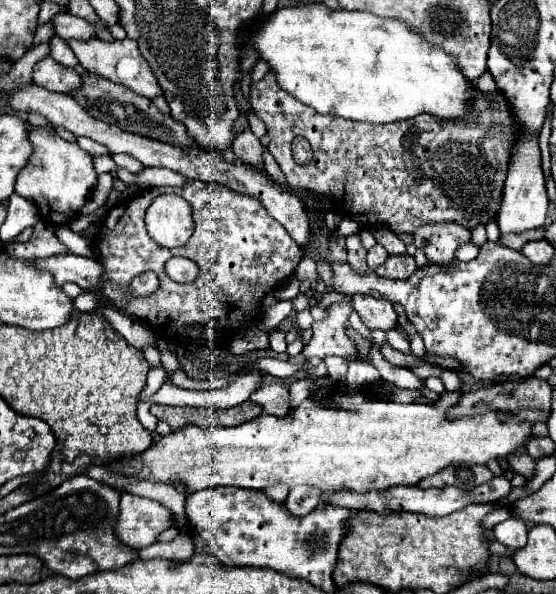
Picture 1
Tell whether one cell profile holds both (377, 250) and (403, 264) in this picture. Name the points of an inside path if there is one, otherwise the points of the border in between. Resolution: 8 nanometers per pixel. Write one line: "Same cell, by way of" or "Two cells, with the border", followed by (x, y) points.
Two cells, with the border (375, 270), (378, 267), (380, 267), (380, 265), (382, 265), (382, 263), (384, 263), (386, 259), (388, 259), (389, 255)

